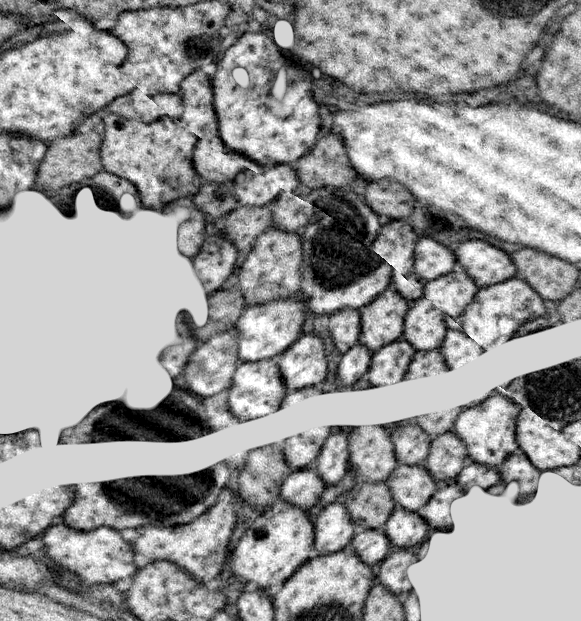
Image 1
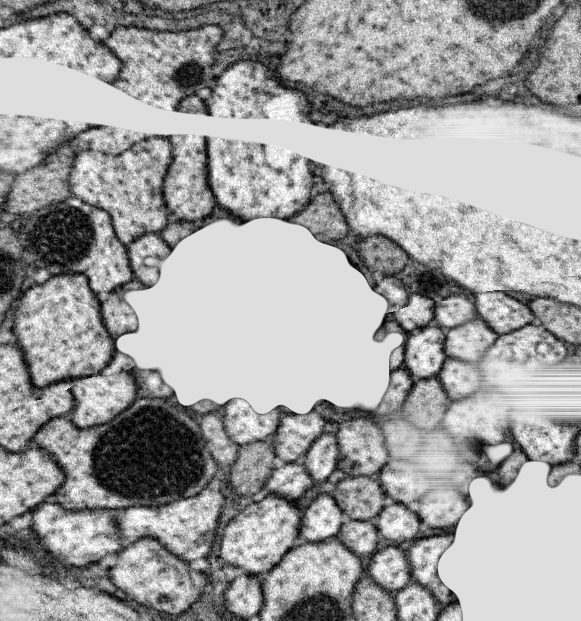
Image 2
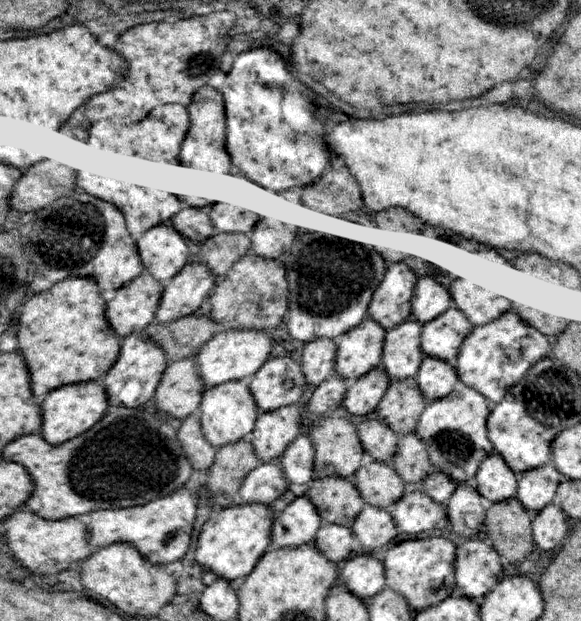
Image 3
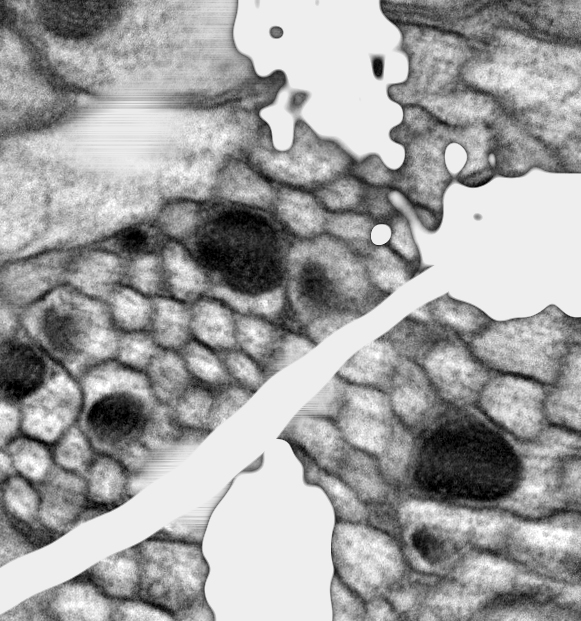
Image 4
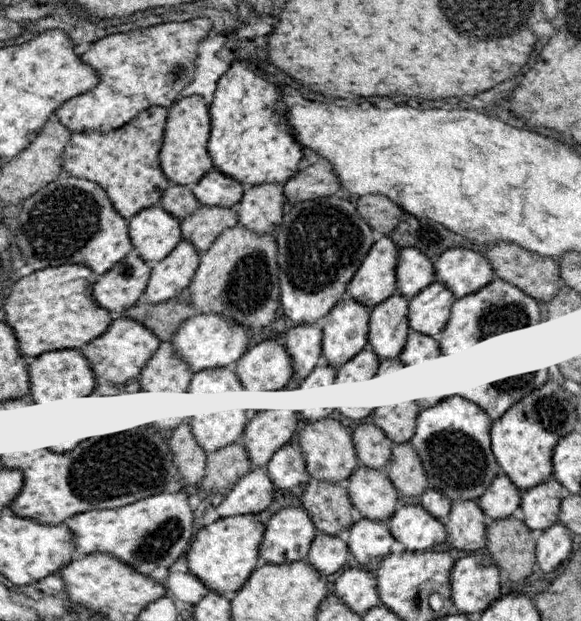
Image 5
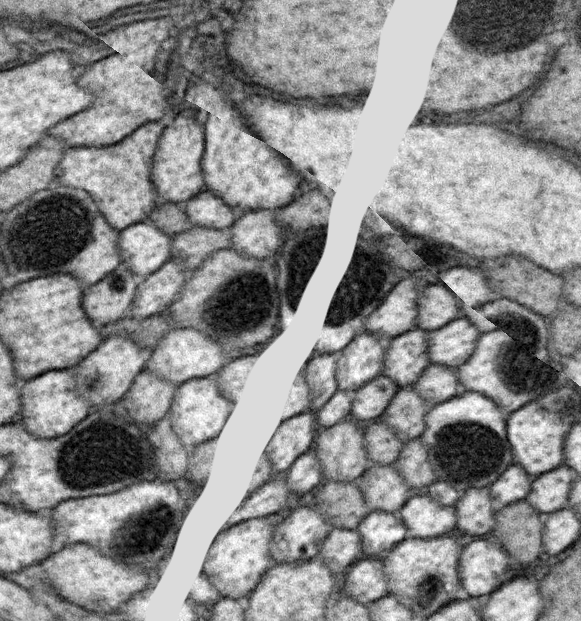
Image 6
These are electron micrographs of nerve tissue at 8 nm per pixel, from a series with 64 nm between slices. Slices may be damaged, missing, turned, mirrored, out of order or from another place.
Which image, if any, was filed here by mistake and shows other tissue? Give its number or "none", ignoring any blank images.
none

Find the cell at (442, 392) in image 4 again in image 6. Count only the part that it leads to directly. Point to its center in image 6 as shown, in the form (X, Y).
(103, 376)

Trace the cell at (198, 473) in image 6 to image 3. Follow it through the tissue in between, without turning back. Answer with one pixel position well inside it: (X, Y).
(233, 462)

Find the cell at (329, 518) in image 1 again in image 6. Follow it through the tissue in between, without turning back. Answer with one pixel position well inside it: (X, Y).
(298, 538)

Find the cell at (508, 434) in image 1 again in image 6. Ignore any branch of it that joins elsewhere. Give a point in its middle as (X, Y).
(466, 445)

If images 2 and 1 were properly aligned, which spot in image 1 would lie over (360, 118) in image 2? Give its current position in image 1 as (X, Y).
(355, 101)

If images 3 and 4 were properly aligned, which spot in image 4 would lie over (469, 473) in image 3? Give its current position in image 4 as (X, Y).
(95, 442)

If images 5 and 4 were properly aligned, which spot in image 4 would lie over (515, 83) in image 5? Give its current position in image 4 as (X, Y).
(60, 83)

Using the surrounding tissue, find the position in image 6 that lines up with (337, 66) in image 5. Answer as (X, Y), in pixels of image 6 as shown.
(306, 66)

